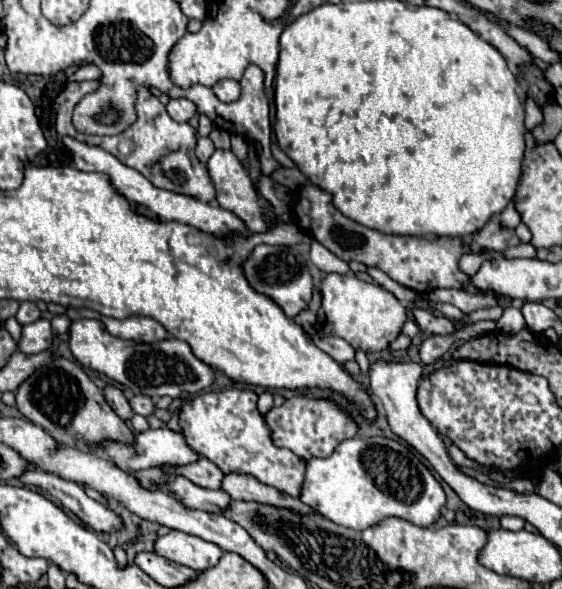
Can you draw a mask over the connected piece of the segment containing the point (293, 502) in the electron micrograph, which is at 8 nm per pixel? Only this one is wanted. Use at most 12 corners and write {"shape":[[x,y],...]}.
{"shape":[[225,474],[221,490],[233,500],[313,512],[299,498],[247,474]]}

